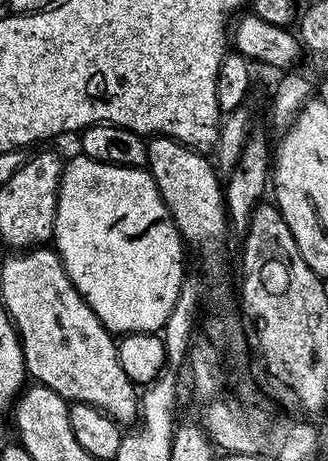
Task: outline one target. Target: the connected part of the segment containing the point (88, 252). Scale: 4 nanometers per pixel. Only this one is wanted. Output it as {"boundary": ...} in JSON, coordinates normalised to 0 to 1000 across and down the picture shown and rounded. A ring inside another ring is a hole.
{"boundary":[[[232,334],[216,349],[207,345],[192,358],[192,384],[180,397],[180,436],[174,438],[174,464],[168,466],[162,538],[192,564],[192,581],[204,590],[204,601],[216,605],[223,620],[250,638],[265,662],[284,672],[284,681],[296,681],[296,690],[317,703],[329,720],[341,725],[482,722],[494,714],[540,655],[546,631],[564,605],[564,588],[558,590],[564,523],[546,510],[546,492],[534,488],[534,475],[521,471],[521,460],[509,453],[509,443],[497,436],[497,423],[488,421],[457,371],[439,369],[433,362],[369,364],[360,356],[311,356],[250,334]]]}

